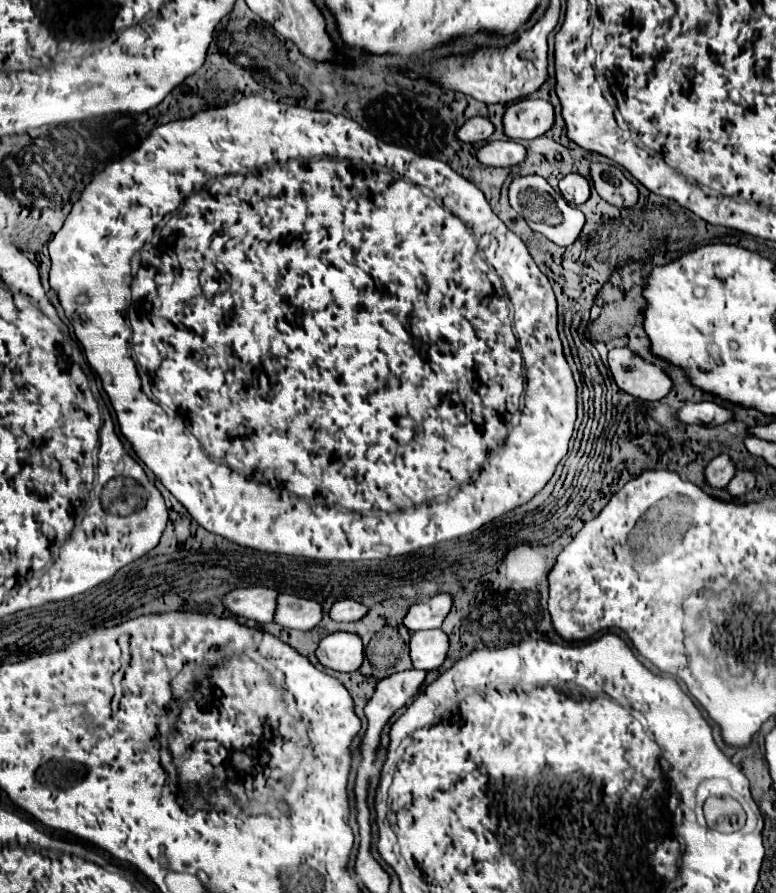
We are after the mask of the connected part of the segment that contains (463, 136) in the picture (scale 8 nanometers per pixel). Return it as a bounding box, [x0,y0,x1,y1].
[456,117,494,143]

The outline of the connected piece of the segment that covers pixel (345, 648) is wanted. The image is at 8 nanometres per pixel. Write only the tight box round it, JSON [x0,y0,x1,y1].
[316,633,364,673]

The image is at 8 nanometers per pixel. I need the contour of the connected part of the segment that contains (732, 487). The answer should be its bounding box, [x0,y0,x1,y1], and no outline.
[726,471,756,499]

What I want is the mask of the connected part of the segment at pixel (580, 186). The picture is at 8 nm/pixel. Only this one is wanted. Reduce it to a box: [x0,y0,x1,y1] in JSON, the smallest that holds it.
[558,173,590,205]

